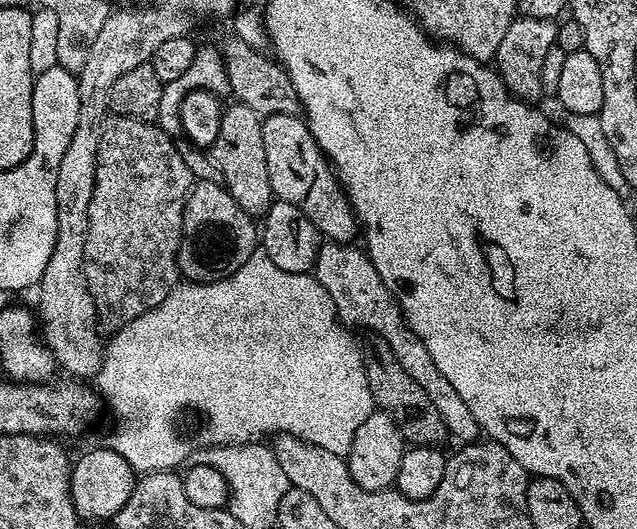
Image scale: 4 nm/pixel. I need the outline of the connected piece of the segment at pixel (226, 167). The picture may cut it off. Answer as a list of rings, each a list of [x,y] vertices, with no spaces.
[[[232,101],[223,108],[221,128],[217,140],[211,145],[210,156],[222,173],[221,183],[250,216],[262,217],[274,202],[270,189],[270,173],[266,173],[266,149],[262,146],[262,119],[246,104]]]

